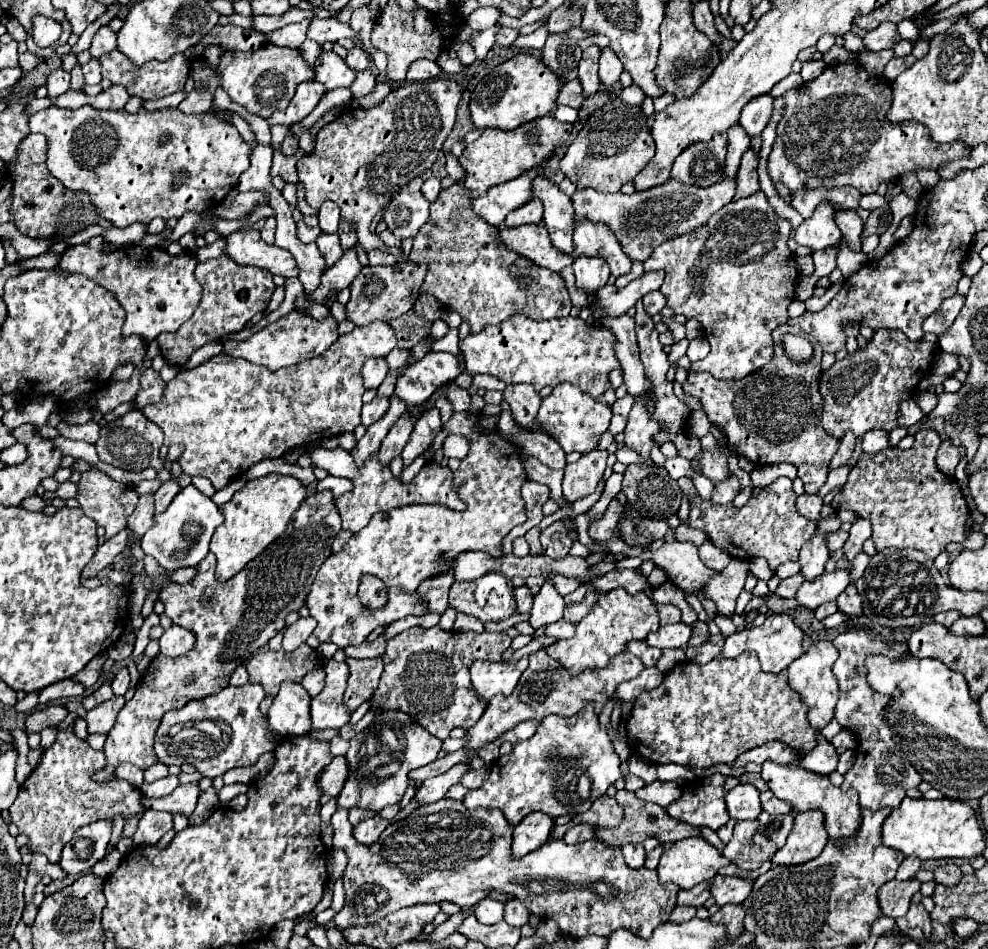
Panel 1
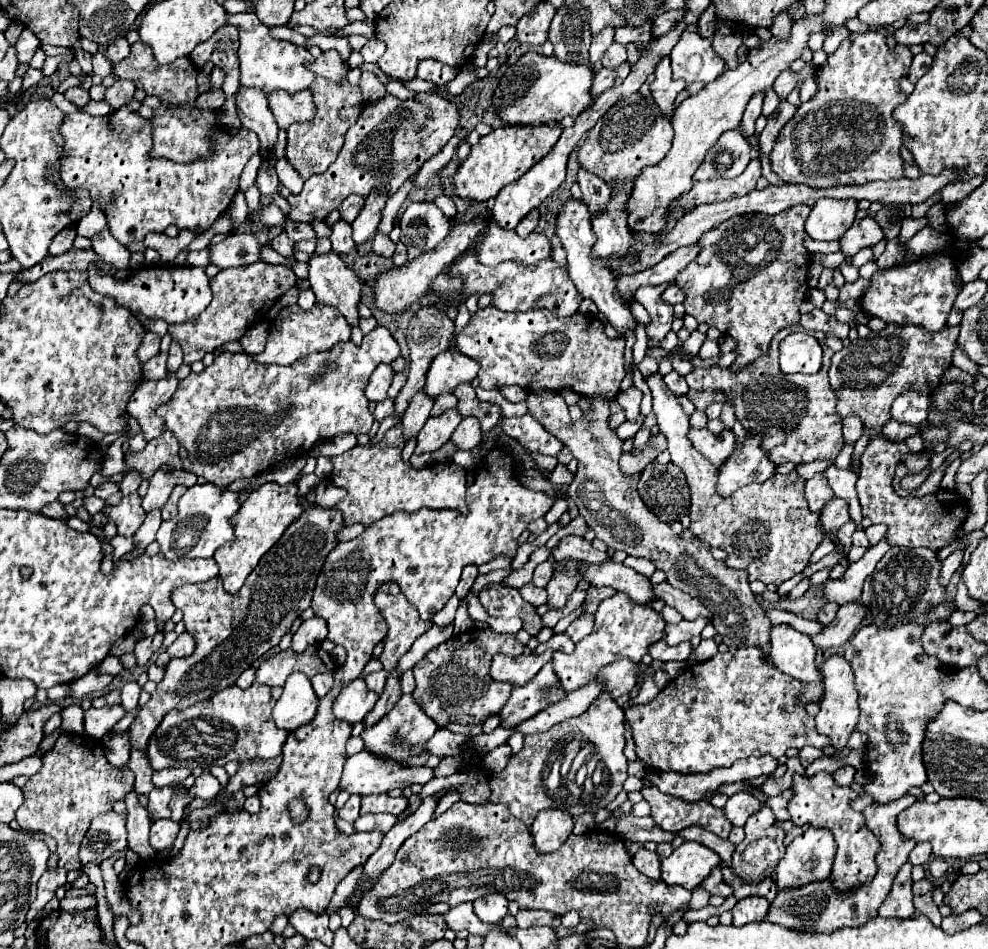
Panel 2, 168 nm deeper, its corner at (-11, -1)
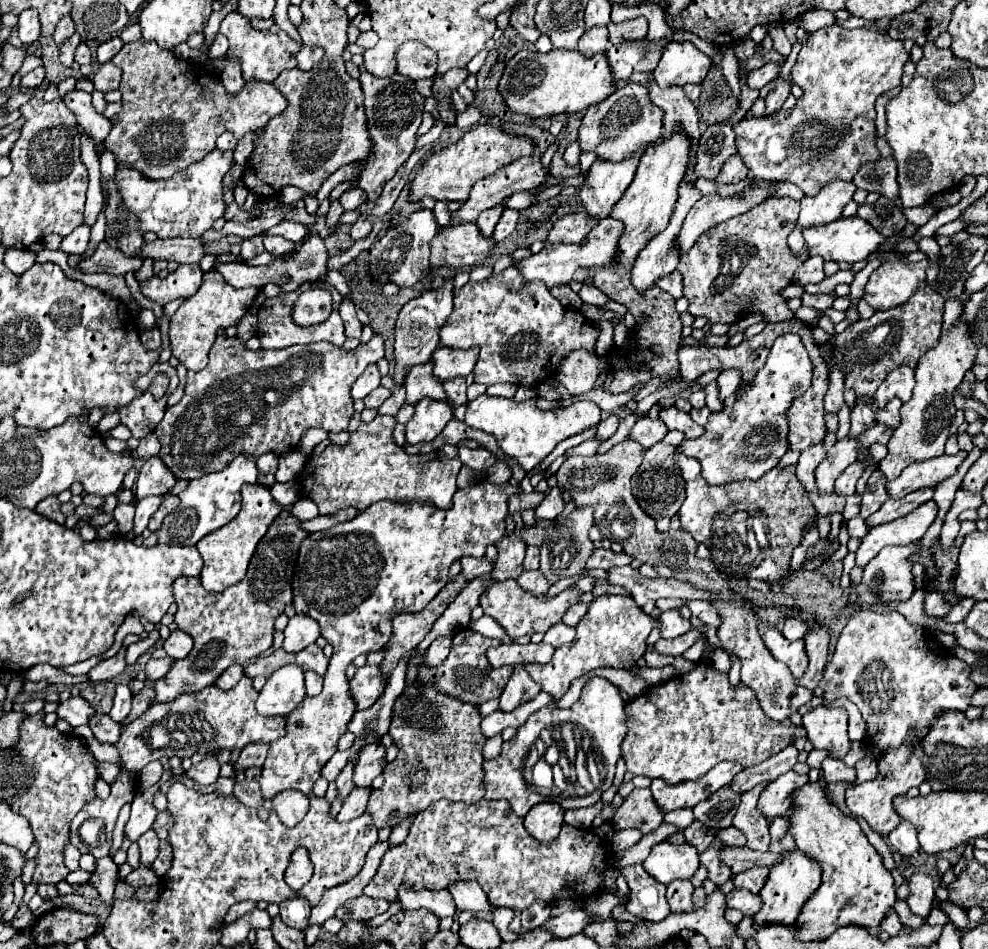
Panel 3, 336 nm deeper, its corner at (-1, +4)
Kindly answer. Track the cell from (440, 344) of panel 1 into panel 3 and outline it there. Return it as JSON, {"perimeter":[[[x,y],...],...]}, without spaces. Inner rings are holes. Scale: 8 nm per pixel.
{"perimeter":[[[487,262],[487,264],[483,264],[481,268],[477,266],[477,268],[473,268],[473,270],[471,270],[471,274],[469,274],[471,278],[469,278],[469,280],[471,280],[471,282],[481,282],[481,280],[485,280],[485,278],[489,278],[489,274],[491,274],[491,270],[493,270],[493,264],[491,264],[491,262]]]}

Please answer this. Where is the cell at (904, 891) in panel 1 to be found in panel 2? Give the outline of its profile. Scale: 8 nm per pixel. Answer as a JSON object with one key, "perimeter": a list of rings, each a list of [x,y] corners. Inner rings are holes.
{"perimeter":[[[905,863],[895,881],[893,881],[893,889],[887,895],[887,899],[883,901],[883,905],[879,907],[879,915],[889,919],[907,919],[913,917],[913,893],[911,893],[911,863]]]}

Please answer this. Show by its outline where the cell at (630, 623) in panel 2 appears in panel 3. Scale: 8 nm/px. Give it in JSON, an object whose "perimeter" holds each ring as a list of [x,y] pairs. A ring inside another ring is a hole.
{"perimeter":[[[603,594],[589,604],[587,614],[577,624],[577,636],[571,644],[557,648],[547,664],[527,664],[525,670],[537,684],[541,684],[543,692],[549,692],[553,698],[561,698],[575,678],[591,672],[593,668],[611,666],[629,670],[635,666],[635,662],[645,654],[645,640],[653,628],[659,628],[659,622],[641,612],[631,596]]]}

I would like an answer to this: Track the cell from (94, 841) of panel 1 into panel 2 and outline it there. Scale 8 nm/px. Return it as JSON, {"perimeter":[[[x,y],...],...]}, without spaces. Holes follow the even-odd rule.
{"perimeter":[[[103,813],[91,821],[89,831],[85,833],[81,845],[81,863],[101,863],[115,855],[117,851],[127,849],[127,831],[125,831],[127,813]]]}

